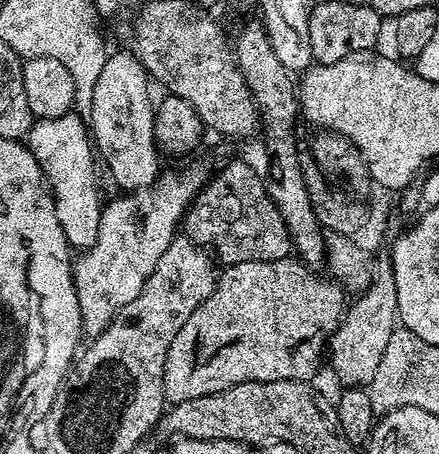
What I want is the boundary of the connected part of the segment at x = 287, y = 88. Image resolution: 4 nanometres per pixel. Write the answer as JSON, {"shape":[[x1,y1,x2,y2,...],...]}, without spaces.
{"shape":[[257,21,247,24,238,33,235,58,247,89,253,94,260,130,265,130,263,140,270,154,270,171,267,176,269,200,279,209,287,225,292,250,306,267,320,268,319,265,326,262,325,235,320,221,315,217,315,204,303,167,301,171,301,163,297,160,297,135,293,130,299,122,299,108,294,76,285,68,283,61,275,57,275,49,271,49,265,28]]}

